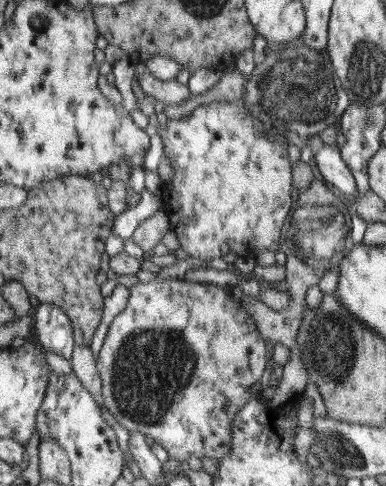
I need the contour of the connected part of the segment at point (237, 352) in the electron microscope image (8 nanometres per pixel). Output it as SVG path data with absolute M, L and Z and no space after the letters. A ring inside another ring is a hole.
M162 276L153 281L139 281L130 289L127 305L111 322L107 331L104 343L99 351L97 368L100 371L100 378L103 381L104 406L109 408L113 418L119 422L130 433L139 432L144 436L149 436L167 453L169 458L187 465L189 456L196 456L198 459L223 459L225 455L233 452L233 430L232 423L249 400L251 400L251 388L255 386L257 380L261 380L265 372L265 342L261 338L261 333L255 326L251 315L231 296L227 296L225 288L213 285L209 282L190 283L184 280L165 280Z

